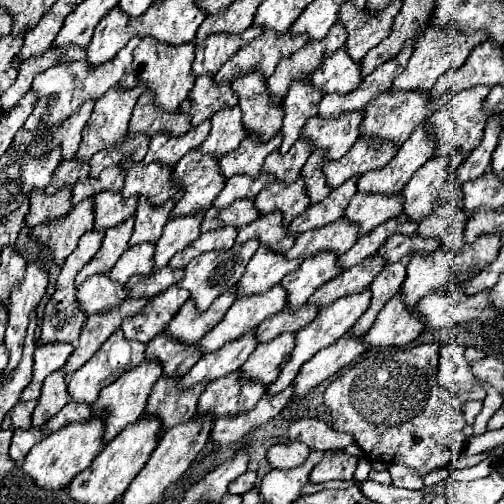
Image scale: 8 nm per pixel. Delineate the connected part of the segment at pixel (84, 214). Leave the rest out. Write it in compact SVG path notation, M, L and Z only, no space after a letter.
M94 196L76 204L66 216L48 220L44 224L36 224L32 228L32 236L42 244L50 246L52 258L56 260L56 264L64 264L66 256L72 254L72 250L78 246L78 240L82 238L82 234L94 228L92 202L94 202Z

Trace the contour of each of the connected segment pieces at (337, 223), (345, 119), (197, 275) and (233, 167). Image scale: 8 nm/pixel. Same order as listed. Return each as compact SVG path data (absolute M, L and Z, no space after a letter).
M338 218L322 228L314 228L314 230L298 234L296 244L286 252L286 258L288 260L306 258L306 256L314 256L326 250L344 254L348 252L348 248L352 248L352 244L356 244L358 236L360 236L358 224Z
M364 110L342 112L336 118L312 116L304 128L302 136L308 138L314 148L326 148L326 160L340 160L360 136L360 124L364 120Z
M248 240L244 244L234 244L230 250L212 250L212 252L204 252L200 256L196 256L188 266L186 266L186 276L184 280L178 282L180 288L190 290L192 300L196 302L198 310L206 310L216 296L224 294L224 290L232 288L240 276L244 274L246 264L250 262L250 258L254 256L254 252L258 250L258 240Z
M276 134L274 138L270 138L268 142L262 142L258 136L246 136L240 146L232 152L228 152L222 160L220 160L220 170L222 174L234 176L236 172L248 172L250 176L256 176L256 172L262 170L264 158L274 152L276 148L280 148L280 140L282 136Z

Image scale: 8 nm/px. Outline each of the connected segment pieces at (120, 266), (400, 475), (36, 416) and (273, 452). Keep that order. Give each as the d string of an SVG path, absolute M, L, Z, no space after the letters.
M138 244L128 248L116 266L110 270L110 278L126 284L132 274L150 274L154 268L154 244Z
M392 464L388 466L388 472L392 476L392 484L400 486L400 488L408 488L408 490L420 490L424 484L422 484L422 478L418 476L418 472L410 466L404 466L404 464Z
M56 370L44 380L42 394L32 414L32 424L34 426L46 424L46 420L50 420L68 400L70 400L70 394L68 394L68 384L66 384L66 374L62 370Z
M278 442L272 444L266 452L266 460L272 468L294 468L296 464L304 462L308 456L308 446L304 442Z

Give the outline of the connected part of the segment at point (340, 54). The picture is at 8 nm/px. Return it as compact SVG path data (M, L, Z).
M344 46L326 56L312 74L312 84L324 94L328 92L348 94L360 86L360 80L362 80L360 62L352 60Z

